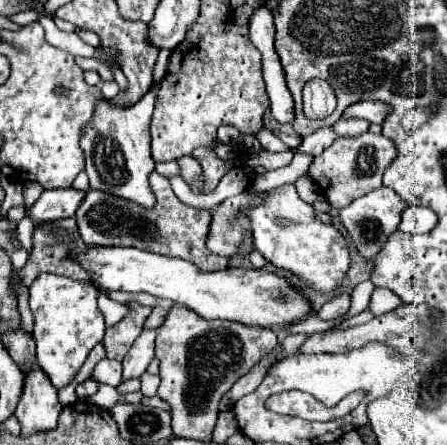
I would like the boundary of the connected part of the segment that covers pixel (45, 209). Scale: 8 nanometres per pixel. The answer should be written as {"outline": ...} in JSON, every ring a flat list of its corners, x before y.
{"outline":[[72,187,68,189,50,189,40,195,40,199,34,203,30,217,34,223,50,221,50,219,64,219,72,217,78,209,78,205,84,199,84,191,76,191]]}

